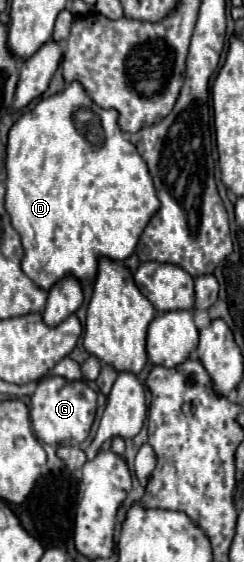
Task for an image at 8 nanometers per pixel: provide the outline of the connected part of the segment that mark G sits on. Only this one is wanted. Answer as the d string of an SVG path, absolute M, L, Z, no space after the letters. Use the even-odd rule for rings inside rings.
M48 377L38 383L32 403L30 403L30 421L36 437L50 445L60 443L82 443L96 415L96 393L86 385L86 381L68 381L64 377Z

